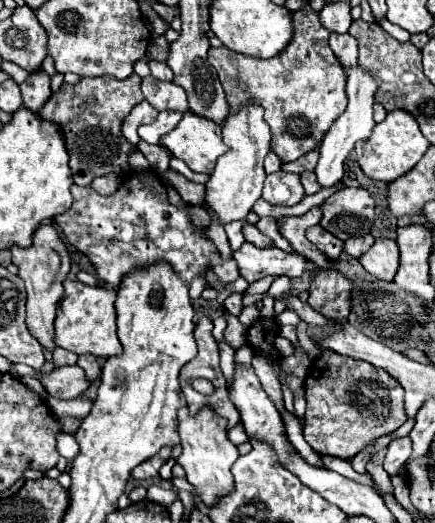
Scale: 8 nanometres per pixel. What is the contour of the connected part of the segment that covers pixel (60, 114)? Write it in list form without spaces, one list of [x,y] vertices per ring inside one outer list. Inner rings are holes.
[[[137,74],[125,80],[101,76],[83,78],[75,86],[63,84],[61,92],[53,94],[49,102],[41,108],[41,114],[47,120],[57,120],[57,124],[65,124],[65,142],[71,156],[69,166],[73,168],[73,178],[77,186],[89,186],[97,176],[105,176],[109,172],[125,172],[129,168],[127,156],[133,146],[123,140],[121,124],[125,116],[133,110],[133,106],[141,100],[141,78]]]

